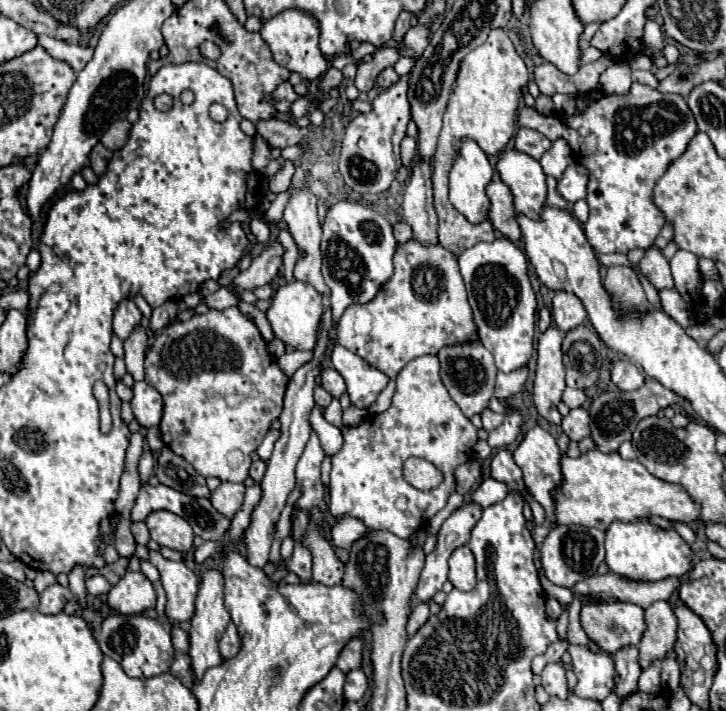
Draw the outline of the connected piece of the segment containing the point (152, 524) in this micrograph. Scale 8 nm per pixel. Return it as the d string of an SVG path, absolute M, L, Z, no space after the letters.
M158 510L146 518L146 524L150 528L150 538L160 546L178 550L182 554L192 550L194 532L184 518L166 510Z

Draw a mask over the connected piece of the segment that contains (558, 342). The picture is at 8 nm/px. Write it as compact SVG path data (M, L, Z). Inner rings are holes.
M550 326L538 338L538 366L534 378L534 404L548 422L560 424L562 416L558 412L558 402L566 388L564 384L564 364L562 364L562 340L564 334Z

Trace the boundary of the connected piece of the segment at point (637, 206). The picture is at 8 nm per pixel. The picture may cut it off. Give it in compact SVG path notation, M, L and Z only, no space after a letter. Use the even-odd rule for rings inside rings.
M634 82L626 96L602 96L596 102L588 102L586 110L576 116L542 116L528 106L522 106L518 116L520 126L534 128L542 132L548 140L566 138L576 160L588 168L590 182L586 202L590 206L590 218L584 224L584 234L596 252L628 254L634 248L644 250L654 244L656 236L660 234L666 222L664 214L660 212L660 208L656 208L652 200L654 186L660 176L668 170L668 166L684 154L688 142L698 132L696 120L680 94L662 94L650 86Z

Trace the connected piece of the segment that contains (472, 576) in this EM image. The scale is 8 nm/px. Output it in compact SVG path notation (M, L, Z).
M460 546L450 556L450 572L448 580L458 590L472 590L476 586L476 570L474 570L474 554L468 546Z

